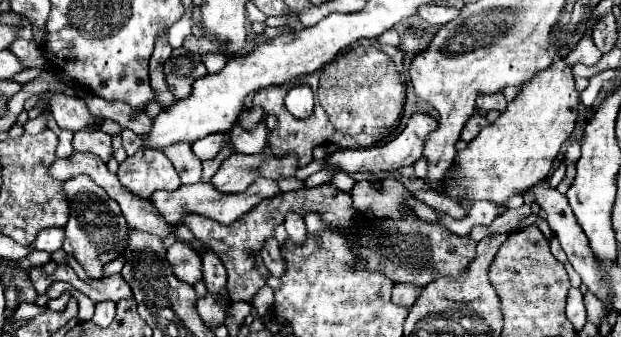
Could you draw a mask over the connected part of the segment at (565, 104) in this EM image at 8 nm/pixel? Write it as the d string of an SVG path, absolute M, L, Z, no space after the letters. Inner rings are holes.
M554 59L550 69L522 83L516 99L508 103L506 111L458 153L458 163L448 179L446 195L464 203L490 199L502 205L508 197L528 191L550 175L556 155L574 131L578 109L580 101L572 65L564 59Z

